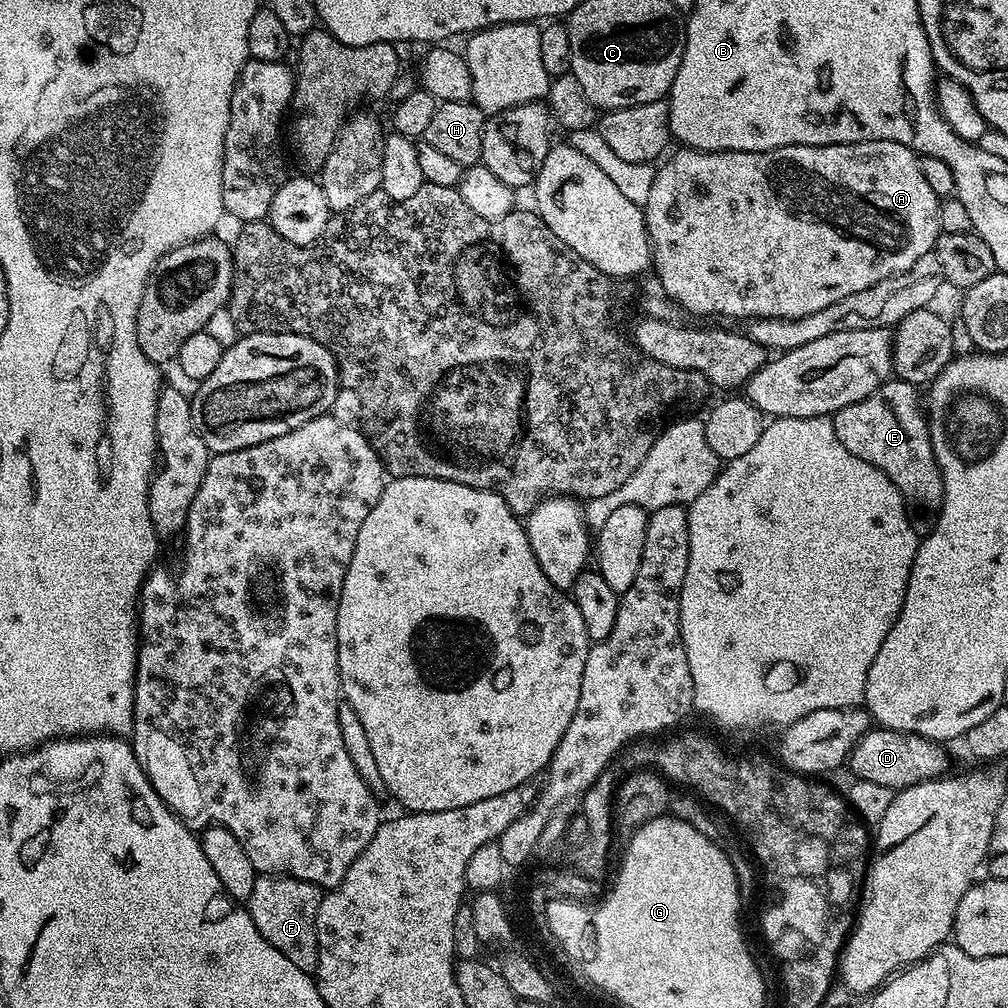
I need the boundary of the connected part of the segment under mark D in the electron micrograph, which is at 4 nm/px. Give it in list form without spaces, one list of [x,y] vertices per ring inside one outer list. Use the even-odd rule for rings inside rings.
[[[873,727],[856,743],[851,756],[848,757],[846,764],[850,769],[852,767],[853,777],[856,780],[869,780],[878,782],[879,788],[890,788],[899,790],[909,788],[915,784],[921,784],[923,780],[934,780],[945,775],[948,768],[948,752],[943,743],[935,740],[927,740],[921,736],[909,736],[906,732],[894,732],[889,728]]]

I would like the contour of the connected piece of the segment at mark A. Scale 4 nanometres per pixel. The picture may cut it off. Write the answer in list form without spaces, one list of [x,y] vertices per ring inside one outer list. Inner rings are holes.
[[[871,140],[870,142],[858,142],[857,144],[819,144],[818,146],[799,144],[798,146],[778,146],[778,150],[762,150],[761,152],[743,152],[742,150],[734,150],[733,152],[697,152],[695,148],[684,148],[679,151],[674,153],[672,157],[669,155],[663,161],[665,164],[659,165],[656,168],[654,186],[650,186],[650,198],[642,207],[644,209],[644,221],[648,227],[648,237],[652,239],[654,272],[660,275],[660,284],[664,287],[661,288],[663,295],[667,296],[670,300],[676,301],[683,311],[685,308],[686,311],[693,312],[696,316],[729,316],[730,319],[741,320],[741,322],[755,320],[756,318],[782,318],[783,320],[806,318],[806,314],[815,314],[817,310],[823,310],[824,307],[838,302],[838,298],[846,298],[858,290],[866,290],[866,286],[874,286],[874,282],[882,282],[888,276],[897,276],[906,270],[910,270],[910,266],[914,266],[914,262],[918,262],[918,258],[929,255],[935,249],[936,240],[941,234],[941,197],[936,196],[934,190],[926,182],[926,177],[920,165],[921,157],[913,152],[912,149],[907,148],[906,145],[899,144],[898,142]]]

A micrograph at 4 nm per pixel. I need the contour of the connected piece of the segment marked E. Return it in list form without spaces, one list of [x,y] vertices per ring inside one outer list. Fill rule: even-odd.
[[[889,378],[874,394],[862,398],[862,402],[854,402],[850,406],[842,406],[842,410],[832,413],[830,419],[834,426],[834,434],[838,434],[838,442],[850,450],[858,458],[870,462],[878,470],[882,470],[894,486],[898,486],[900,493],[904,495],[905,501],[917,500],[926,507],[935,509],[944,491],[942,474],[936,464],[936,455],[932,449],[934,439],[933,433],[928,433],[928,424],[920,413],[920,396],[917,385],[911,384],[909,380]]]

